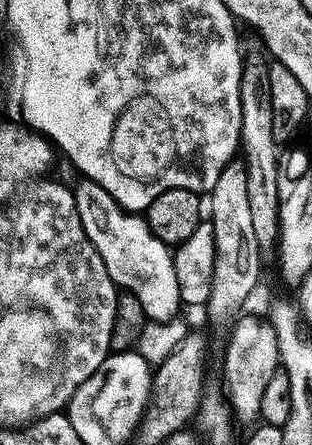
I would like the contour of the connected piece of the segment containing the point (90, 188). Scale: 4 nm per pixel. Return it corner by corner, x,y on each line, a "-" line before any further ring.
81,180
73,190
75,208
79,212
79,220
85,229
85,235
95,244
99,256
103,256
103,264
111,276
111,280
124,293
133,294
139,304
143,304
143,312
150,322
166,322
178,315
183,303
179,296
179,284
175,281
175,264
173,263
173,250
166,246
151,232
149,223
140,213
125,210
108,194
99,184
88,180

